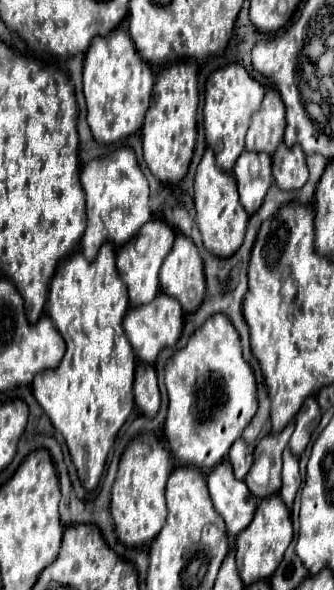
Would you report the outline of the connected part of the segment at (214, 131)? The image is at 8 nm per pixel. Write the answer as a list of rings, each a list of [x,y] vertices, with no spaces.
[[[239,62],[227,64],[227,66],[215,70],[207,78],[205,108],[203,108],[205,136],[207,136],[207,144],[215,152],[219,168],[223,168],[225,172],[233,170],[235,160],[245,150],[245,132],[247,132],[247,126],[249,126],[249,120],[251,120],[253,112],[259,110],[263,94],[265,94],[263,84],[257,82],[255,78],[251,78],[247,74],[245,66],[239,64]]]

